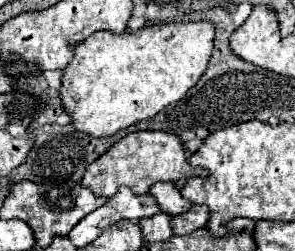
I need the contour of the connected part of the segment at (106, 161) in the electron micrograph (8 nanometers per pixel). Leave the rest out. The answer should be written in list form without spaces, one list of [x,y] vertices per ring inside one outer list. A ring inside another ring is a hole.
[[[136,131],[120,139],[110,151],[106,151],[98,161],[94,161],[84,177],[82,185],[90,189],[96,197],[112,197],[122,185],[130,187],[134,193],[148,193],[150,187],[158,181],[180,181],[194,175],[206,177],[206,169],[194,169],[188,163],[186,147],[182,145],[182,139],[172,133],[162,131]]]

